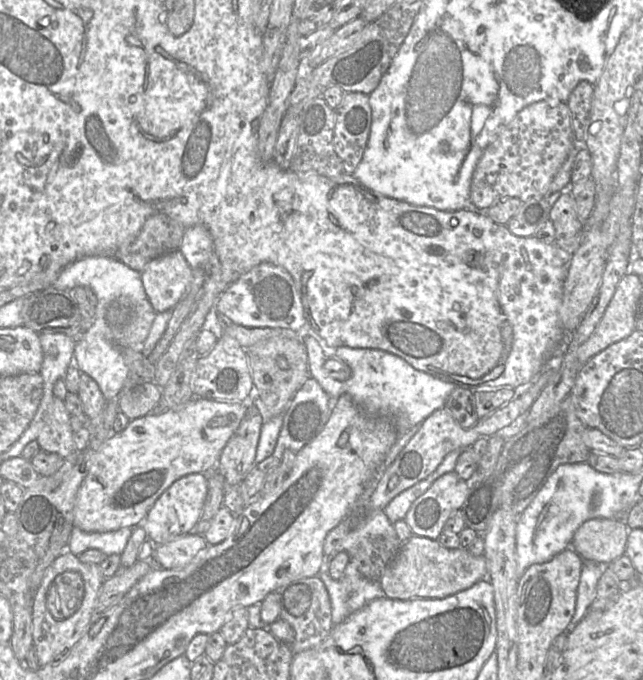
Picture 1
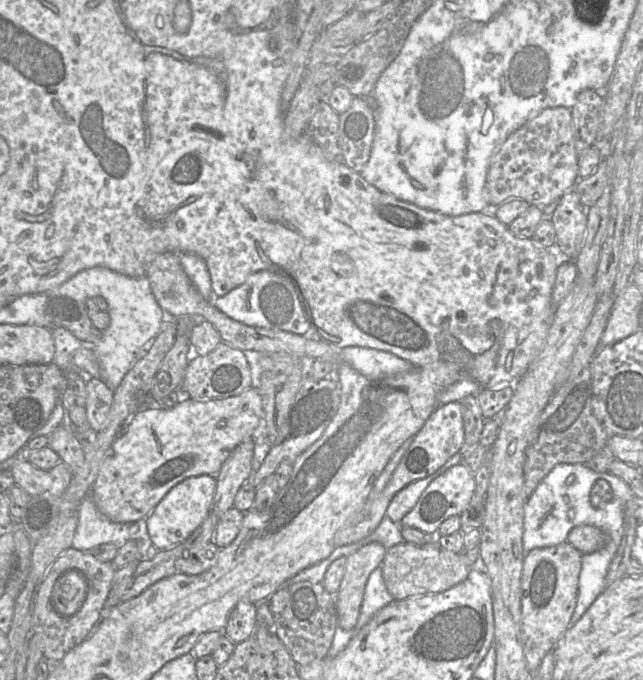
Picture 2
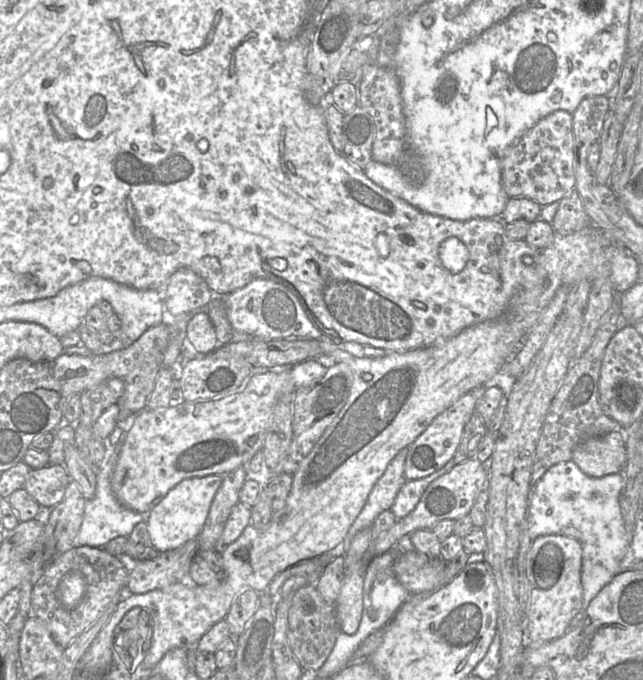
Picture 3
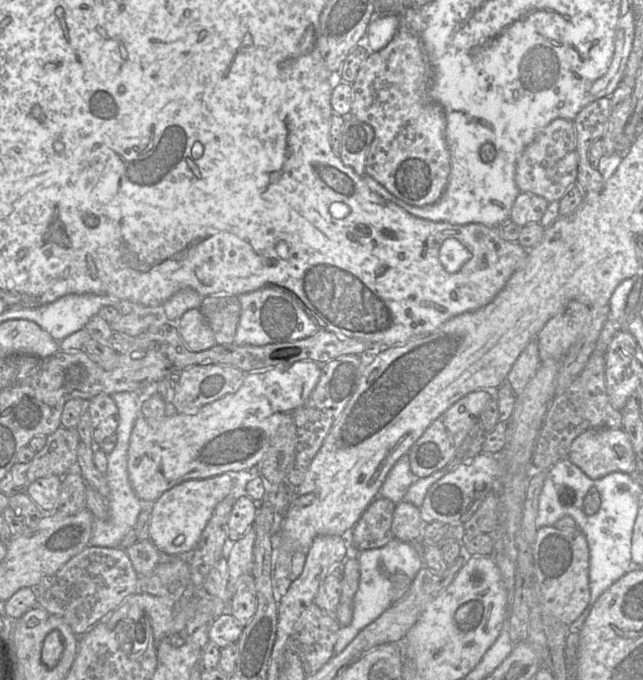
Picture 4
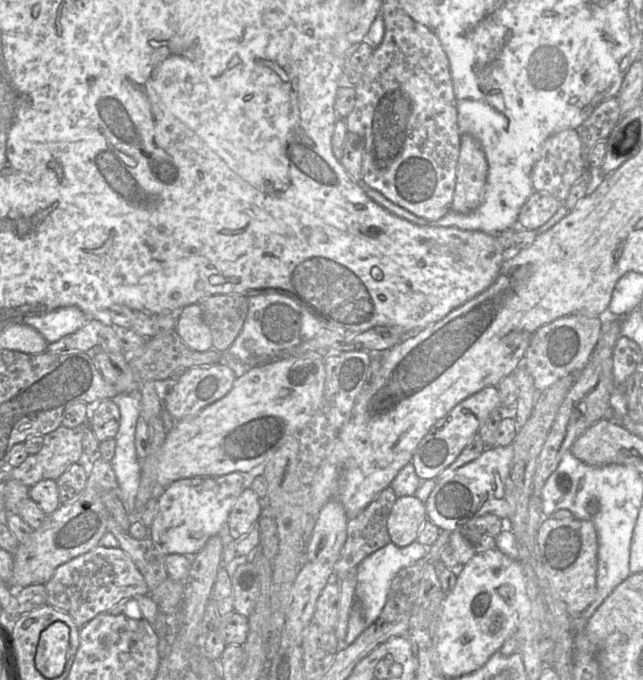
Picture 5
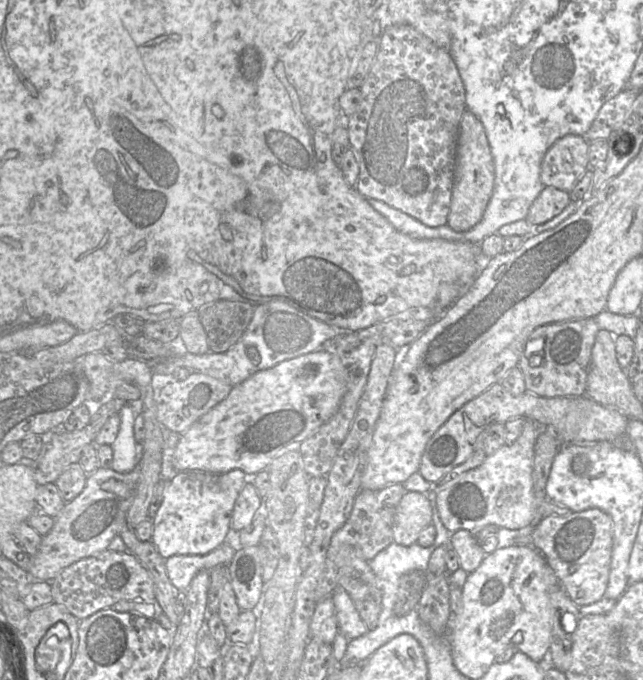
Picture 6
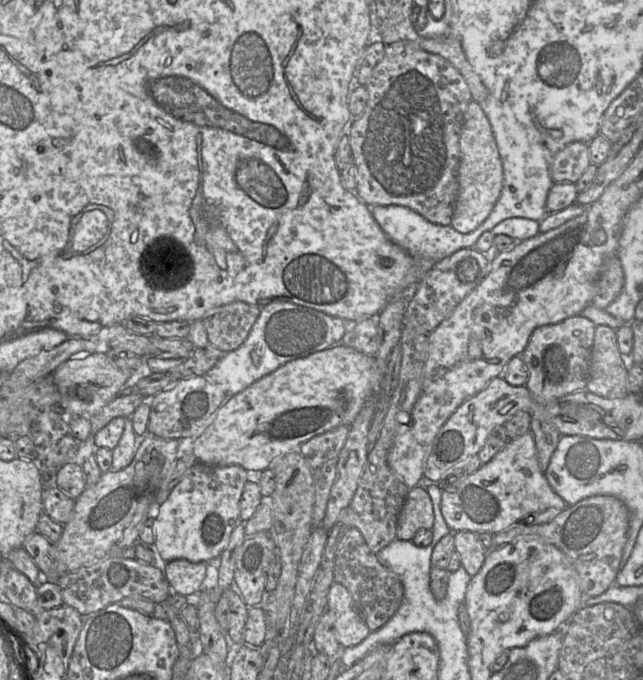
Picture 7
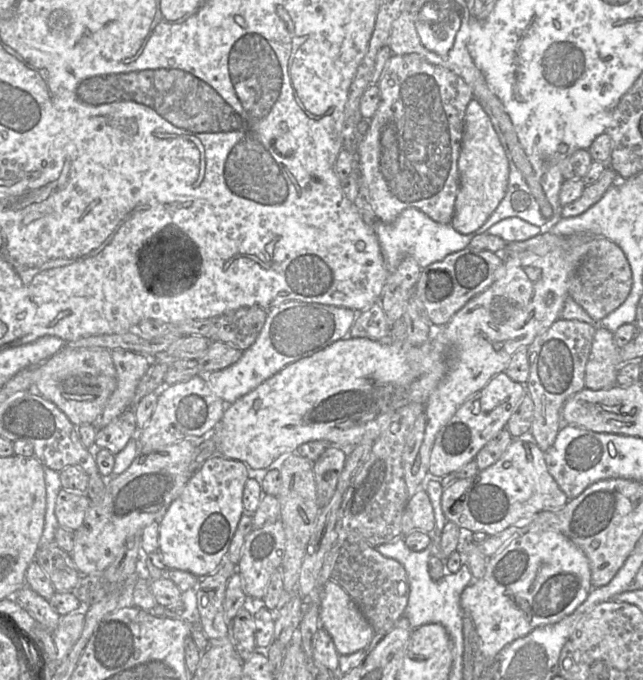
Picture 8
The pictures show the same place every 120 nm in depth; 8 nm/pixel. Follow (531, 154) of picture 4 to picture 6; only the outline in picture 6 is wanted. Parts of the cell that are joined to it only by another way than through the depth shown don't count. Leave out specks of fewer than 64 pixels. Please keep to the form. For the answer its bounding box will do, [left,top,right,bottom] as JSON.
[540,134,590,193]

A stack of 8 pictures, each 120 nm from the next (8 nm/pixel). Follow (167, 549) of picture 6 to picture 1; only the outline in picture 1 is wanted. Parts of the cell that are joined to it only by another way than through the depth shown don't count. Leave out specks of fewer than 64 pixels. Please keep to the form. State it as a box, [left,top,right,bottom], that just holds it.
[143,473,208,546]

